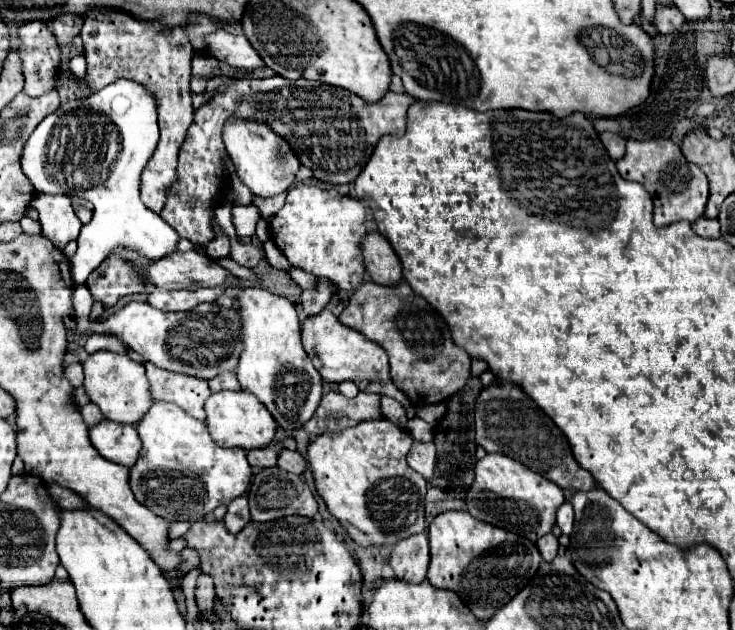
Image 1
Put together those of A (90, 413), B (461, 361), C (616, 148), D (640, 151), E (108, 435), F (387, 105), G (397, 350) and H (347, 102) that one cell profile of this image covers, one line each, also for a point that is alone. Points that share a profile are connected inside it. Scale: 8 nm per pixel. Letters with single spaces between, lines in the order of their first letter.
A
B G
C
D
E
F H

